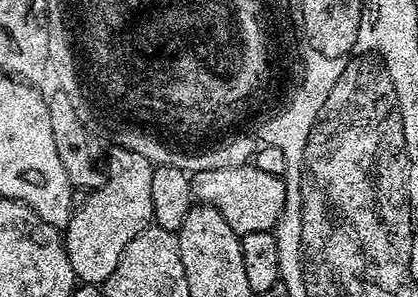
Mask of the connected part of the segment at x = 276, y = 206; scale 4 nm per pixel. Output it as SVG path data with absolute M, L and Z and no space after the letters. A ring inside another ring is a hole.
M247 163L243 166L231 166L223 170L194 172L191 179L193 181L194 197L200 203L219 210L219 214L223 214L223 218L227 218L231 230L235 230L240 237L256 232L273 232L278 222L281 221L283 206L285 205L285 181L282 177L275 174L266 174L264 170L253 167L252 163Z

